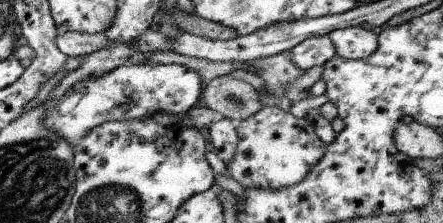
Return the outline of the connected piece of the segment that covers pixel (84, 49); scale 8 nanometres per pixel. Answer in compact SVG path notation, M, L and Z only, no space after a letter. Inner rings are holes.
M77 32L57 33L55 45L57 49L67 57L81 57L99 51L109 41L105 33L84 34Z

